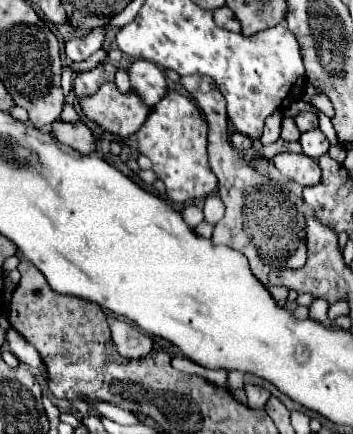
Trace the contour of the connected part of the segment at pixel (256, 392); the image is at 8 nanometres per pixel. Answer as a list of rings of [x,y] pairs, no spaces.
[[[247,384],[245,386],[245,392],[247,392],[247,406],[249,408],[255,408],[255,410],[263,408],[265,402],[267,402],[267,398],[269,398],[269,392],[265,388],[261,388],[261,386]]]

